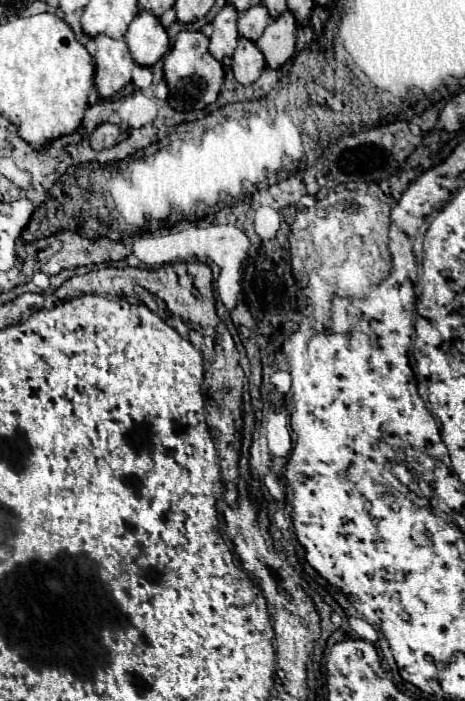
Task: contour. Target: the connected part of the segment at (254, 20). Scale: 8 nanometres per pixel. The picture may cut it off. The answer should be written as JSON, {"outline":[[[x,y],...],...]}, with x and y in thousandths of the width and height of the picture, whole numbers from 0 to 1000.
{"outline":[[[563,4],[546,7],[529,19],[512,21],[512,47],[533,58],[551,58],[568,47],[576,33],[581,33],[581,21],[572,19],[572,10]]]}

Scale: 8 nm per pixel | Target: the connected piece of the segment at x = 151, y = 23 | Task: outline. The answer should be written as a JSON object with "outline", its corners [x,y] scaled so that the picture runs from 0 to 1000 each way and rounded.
{"outline":[[[297,19],[267,53],[288,90],[327,96],[361,73],[357,41],[327,19]]]}

